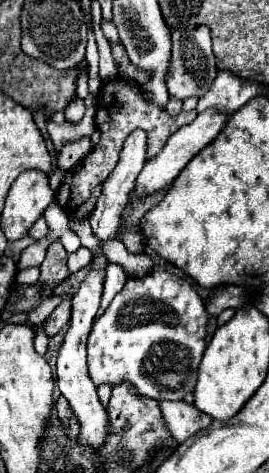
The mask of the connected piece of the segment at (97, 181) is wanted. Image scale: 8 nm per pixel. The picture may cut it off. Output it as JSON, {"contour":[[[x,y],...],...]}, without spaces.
{"contour":[[[113,80],[113,82],[103,84],[101,94],[99,94],[99,102],[97,102],[97,114],[95,114],[95,124],[97,124],[97,128],[101,132],[101,142],[71,172],[67,172],[65,182],[61,184],[61,188],[55,194],[59,206],[71,218],[85,218],[87,214],[91,214],[91,210],[93,210],[93,206],[97,202],[97,194],[101,192],[101,186],[103,186],[107,174],[117,164],[121,146],[123,146],[127,134],[133,128],[143,128],[147,132],[147,158],[151,158],[153,154],[161,152],[161,148],[165,146],[167,138],[177,128],[193,122],[195,116],[197,116],[197,110],[179,112],[179,116],[169,116],[165,110],[157,110],[157,106],[141,104],[141,108],[139,108],[139,88],[129,86],[125,80]]]}

